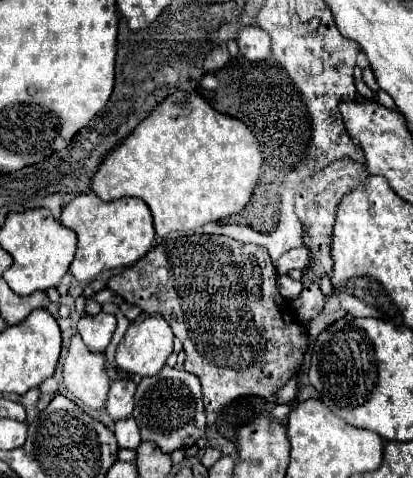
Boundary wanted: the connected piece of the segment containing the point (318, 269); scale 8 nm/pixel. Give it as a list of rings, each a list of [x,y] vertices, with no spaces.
[[[339,159],[329,163],[325,169],[317,171],[315,175],[307,177],[295,195],[295,213],[303,223],[303,243],[309,249],[311,255],[311,265],[307,271],[303,271],[303,291],[299,293],[297,301],[293,303],[297,319],[299,321],[311,321],[325,303],[325,295],[319,289],[319,279],[323,275],[329,275],[333,269],[333,259],[331,259],[331,239],[333,239],[333,225],[335,225],[335,213],[341,203],[341,199],[351,193],[357,185],[367,181],[367,169],[361,163],[355,163],[351,159]]]

